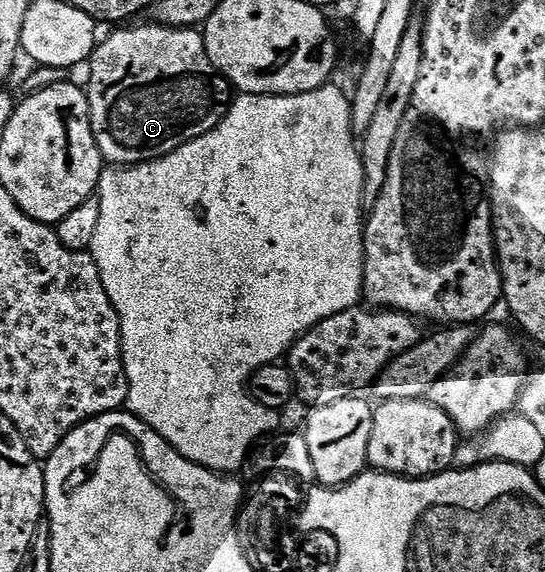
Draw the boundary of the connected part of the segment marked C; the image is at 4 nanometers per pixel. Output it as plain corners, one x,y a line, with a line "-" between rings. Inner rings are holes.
155,22
140,24
137,28
128,27
132,26
124,26
119,30
109,31
112,33
110,33
105,40
103,37
103,39
97,43
90,57
92,69
88,72
88,84
86,83
88,109
90,110
90,118
92,119
92,129
94,130
96,145
98,146
101,156
112,166
145,164
146,162
157,160
166,154
170,154
174,150
178,150
186,142
190,142
194,138
202,138
210,130
217,128
220,124
220,120
228,113
230,107
230,95
228,96
228,92
230,93
230,85
210,62
210,58
206,54
203,35
201,35
197,29
168,28
165,24
157,24

